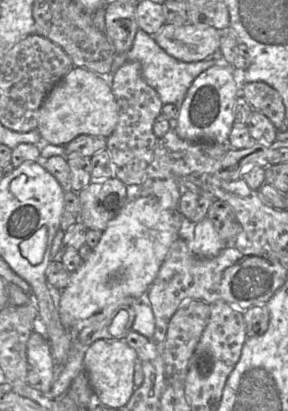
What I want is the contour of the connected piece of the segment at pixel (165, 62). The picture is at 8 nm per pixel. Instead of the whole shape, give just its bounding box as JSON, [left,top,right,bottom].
[112,29,217,108]

